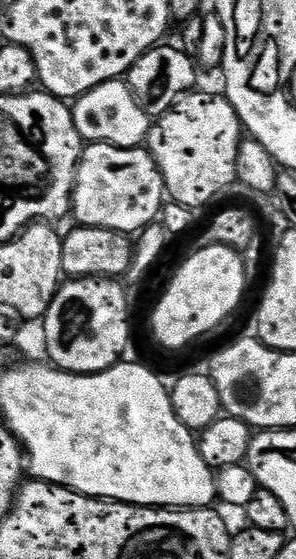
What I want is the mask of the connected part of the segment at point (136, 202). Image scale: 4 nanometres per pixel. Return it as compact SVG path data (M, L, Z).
M89 143L80 155L76 181L72 187L72 211L75 223L85 228L101 228L125 234L138 234L147 224L157 223L166 203L164 179L147 147L119 148L109 144Z

